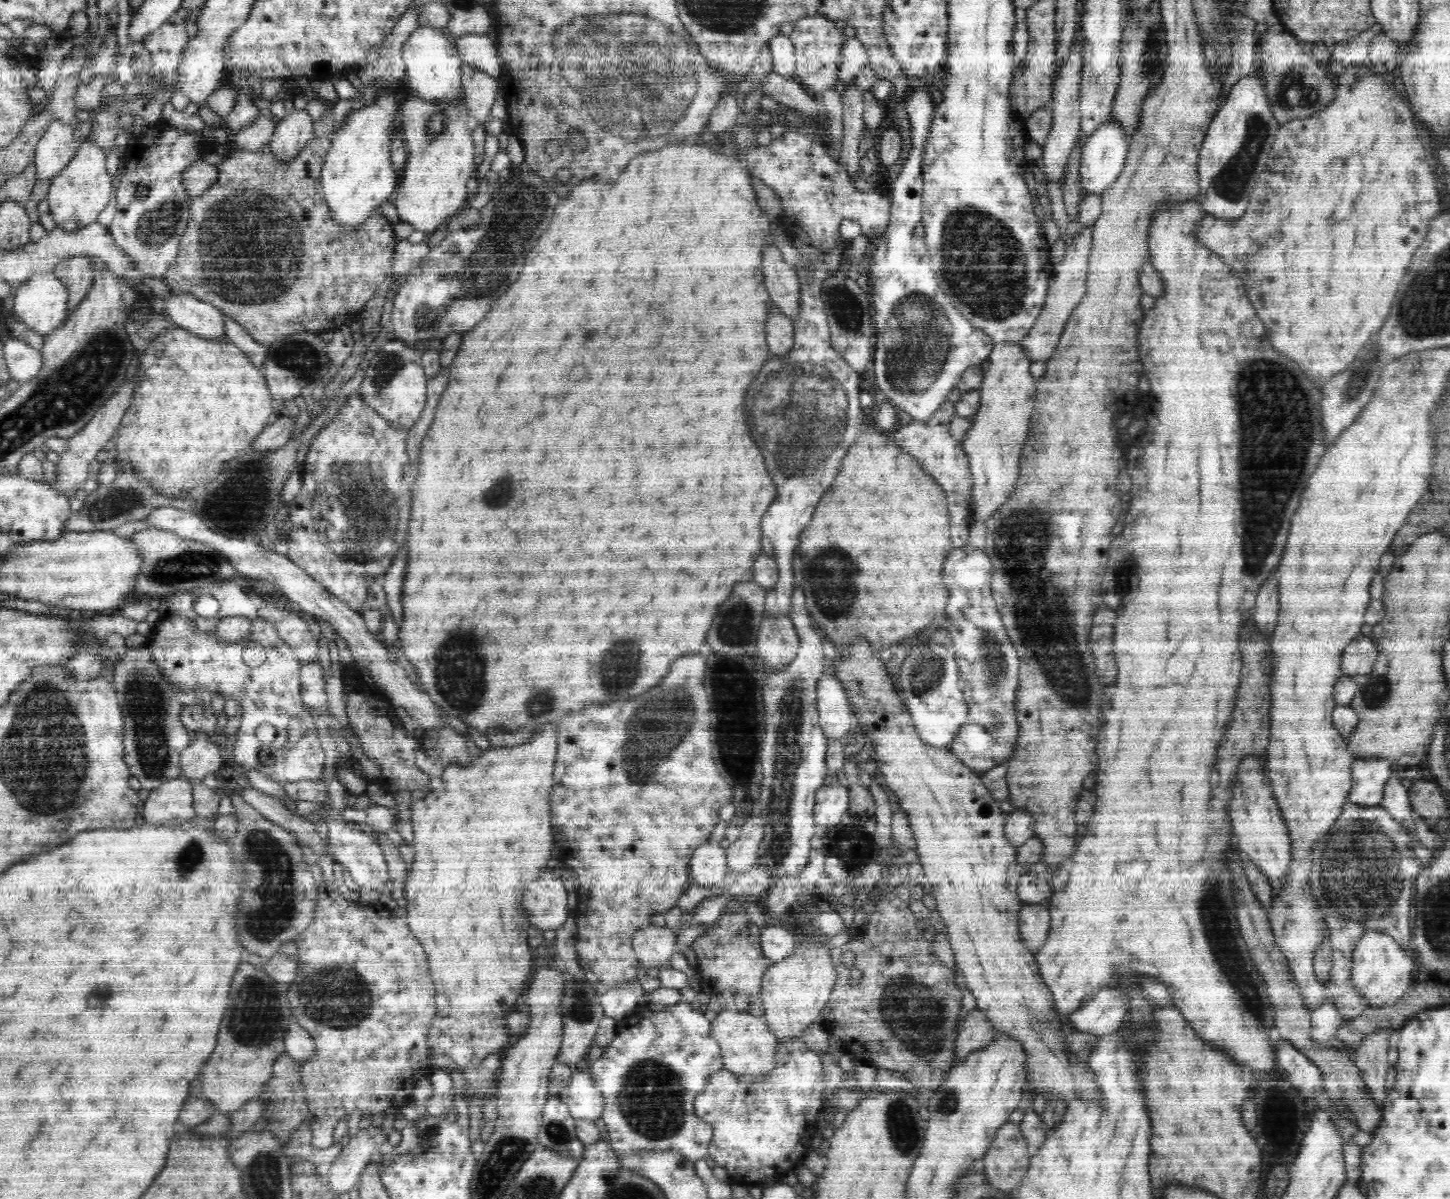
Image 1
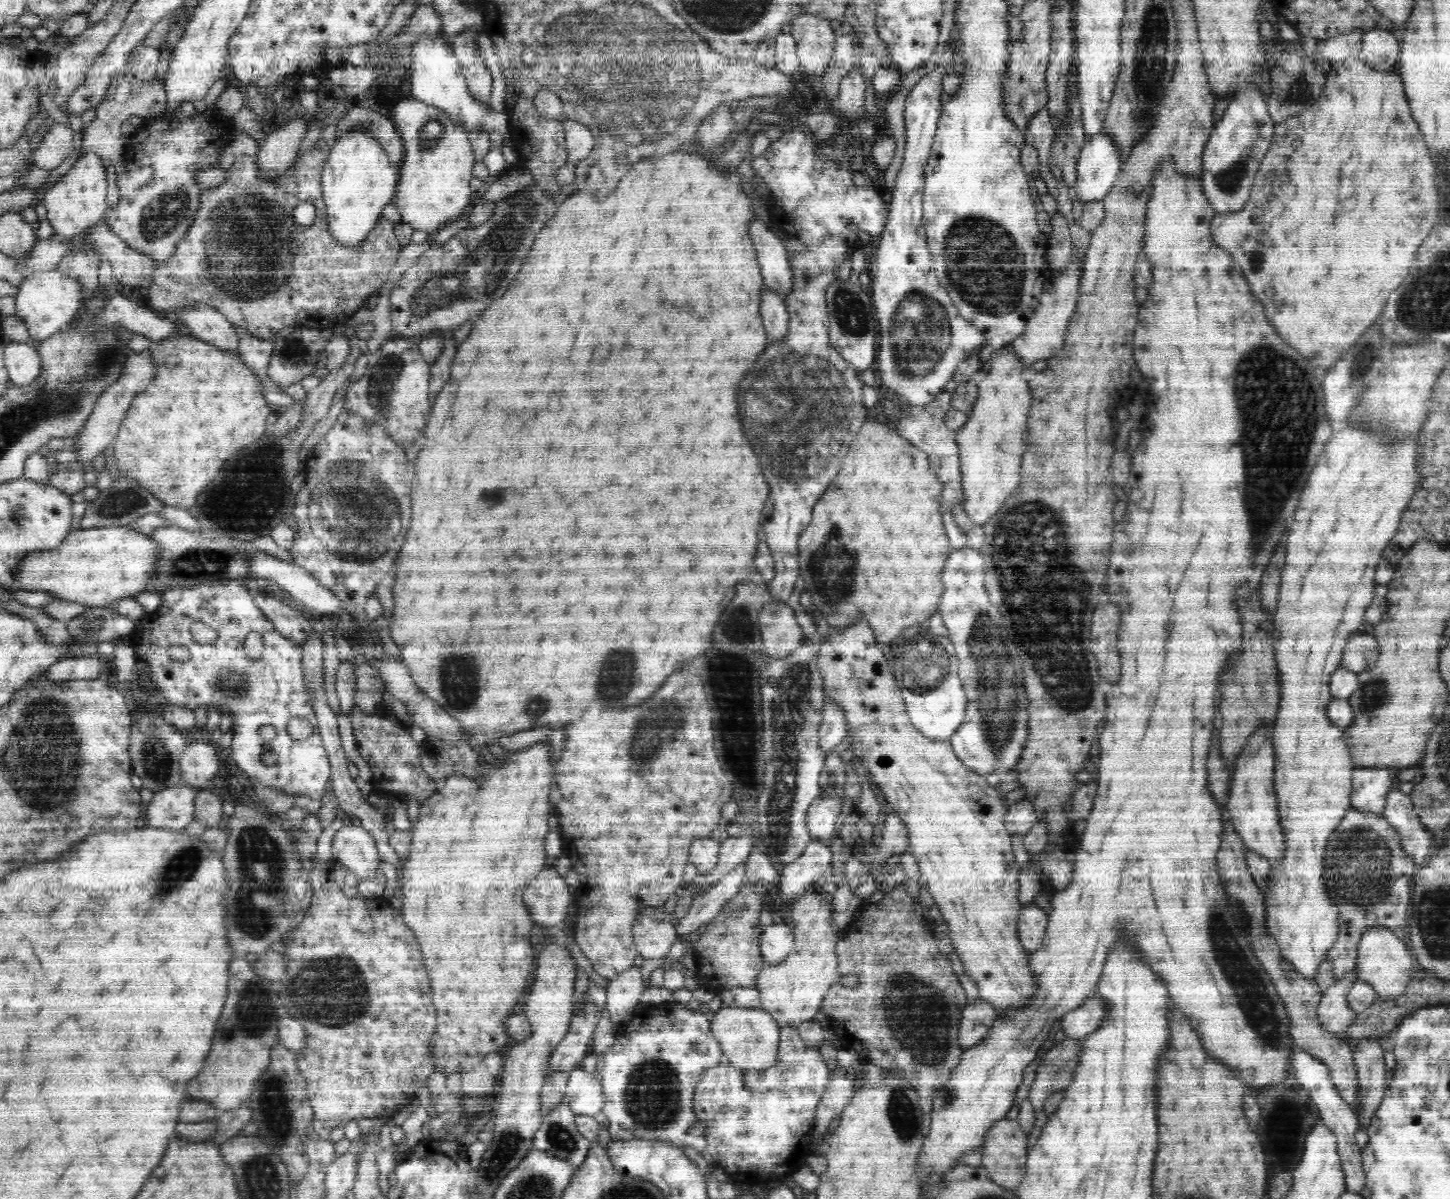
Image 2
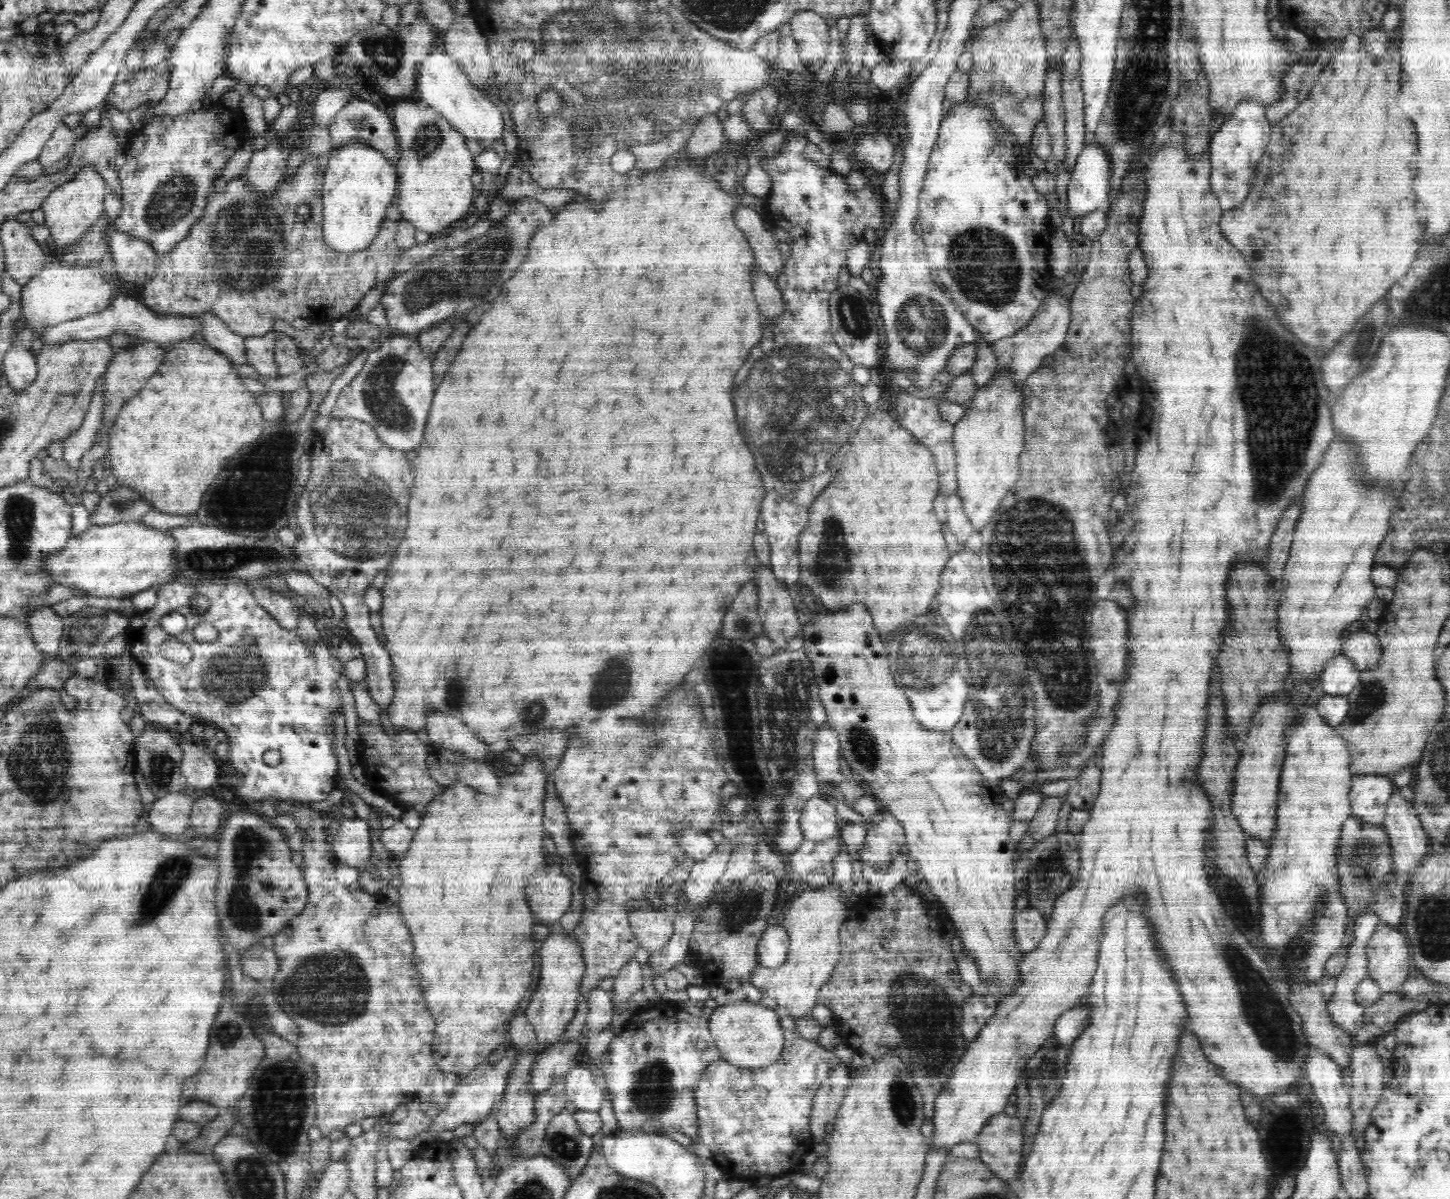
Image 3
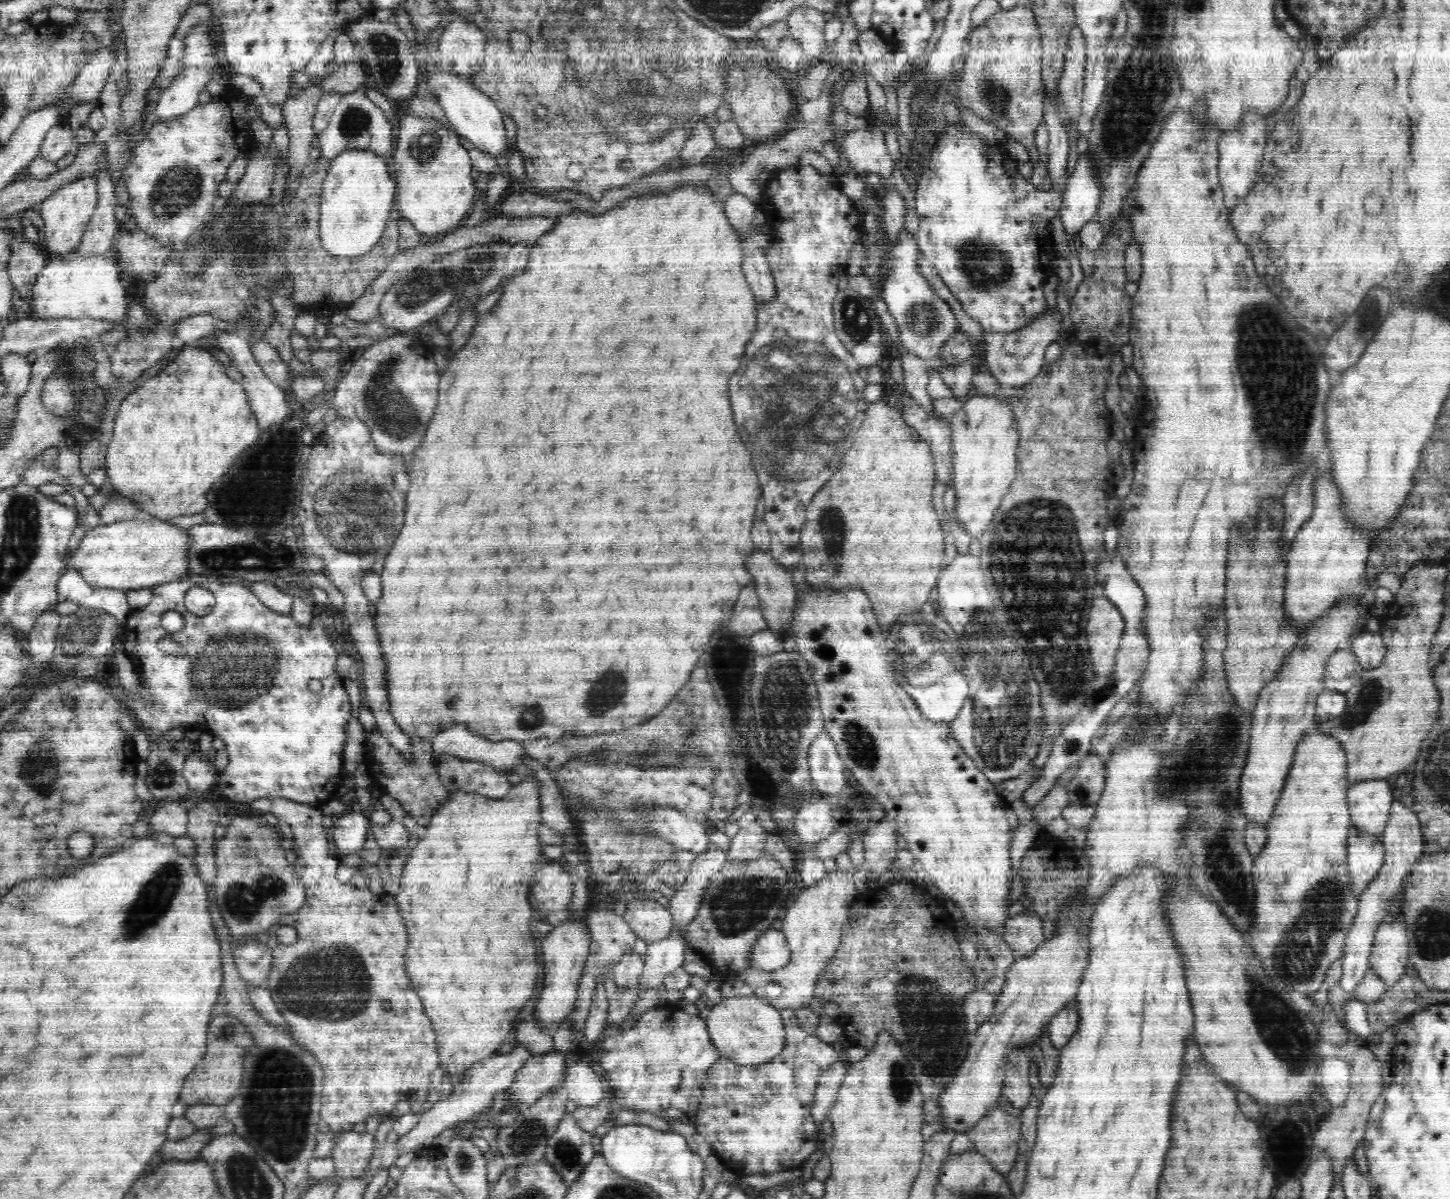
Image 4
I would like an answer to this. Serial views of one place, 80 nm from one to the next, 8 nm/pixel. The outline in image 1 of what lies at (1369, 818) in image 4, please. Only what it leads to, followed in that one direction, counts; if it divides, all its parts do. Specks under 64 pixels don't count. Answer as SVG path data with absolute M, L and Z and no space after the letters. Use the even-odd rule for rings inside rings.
M1355 758L1351 766L1353 788L1349 792L1349 801L1355 805L1380 805L1394 767L1392 761Z

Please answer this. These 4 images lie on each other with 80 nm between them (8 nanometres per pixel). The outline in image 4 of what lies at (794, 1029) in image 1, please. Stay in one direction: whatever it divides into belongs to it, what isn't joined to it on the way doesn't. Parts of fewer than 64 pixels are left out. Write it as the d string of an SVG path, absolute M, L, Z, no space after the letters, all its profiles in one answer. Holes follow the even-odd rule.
M840 872L828 874L820 884L812 885L812 888L803 888L792 906L785 912L782 922L781 931L786 935L791 948L790 962L767 974L758 968L749 967L735 976L752 987L754 994L765 998L766 1002L772 1003L778 1010L788 1008L795 1011L808 1008L815 996L819 972L839 946L842 926L847 922L848 910L855 901L854 896L856 888L852 876Z

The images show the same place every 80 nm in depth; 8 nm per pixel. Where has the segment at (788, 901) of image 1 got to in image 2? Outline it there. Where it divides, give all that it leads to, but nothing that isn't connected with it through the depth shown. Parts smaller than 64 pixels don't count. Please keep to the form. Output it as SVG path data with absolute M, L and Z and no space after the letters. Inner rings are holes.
M820 841L808 842L804 854L792 864L786 864L780 868L778 896L782 902L801 897L810 889L816 887L818 876L827 876L832 862L832 851Z

